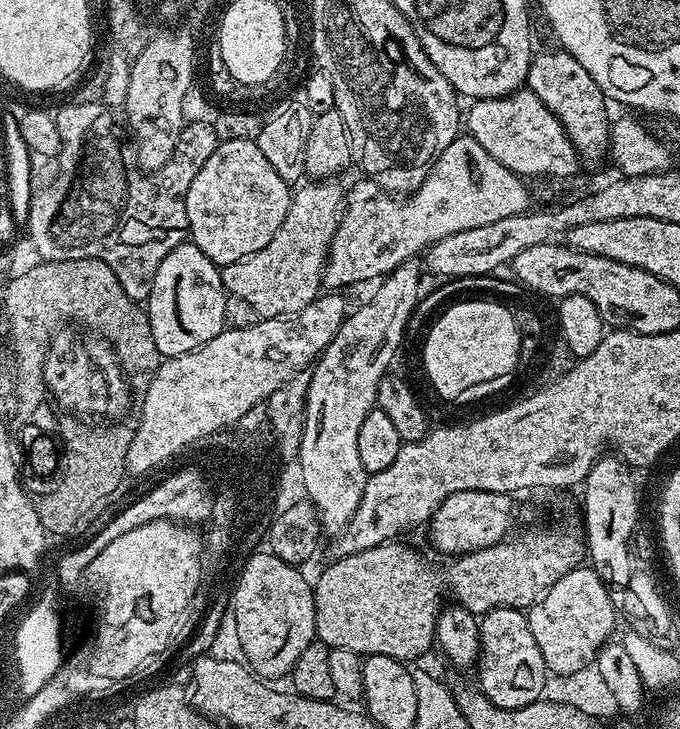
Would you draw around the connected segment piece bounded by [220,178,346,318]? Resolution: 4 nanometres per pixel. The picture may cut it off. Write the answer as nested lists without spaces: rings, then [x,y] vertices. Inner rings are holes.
[[[325,178],[297,187],[278,234],[262,250],[220,268],[228,296],[237,296],[254,306],[260,318],[287,318],[306,310],[321,295],[324,265],[346,203],[345,185],[336,180]]]

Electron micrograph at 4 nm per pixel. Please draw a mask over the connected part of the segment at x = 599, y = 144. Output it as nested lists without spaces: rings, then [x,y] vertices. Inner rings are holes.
[[[563,50],[555,51],[537,51],[533,55],[526,81],[527,91],[535,94],[558,118],[574,146],[579,163],[600,164],[609,155],[612,143],[610,115],[608,116],[609,101],[598,82],[594,82],[594,78],[586,74],[578,58]]]

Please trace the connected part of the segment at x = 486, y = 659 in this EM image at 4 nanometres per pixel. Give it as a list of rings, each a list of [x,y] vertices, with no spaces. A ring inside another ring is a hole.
[[[495,608],[483,613],[480,621],[479,691],[499,708],[521,708],[540,699],[542,684],[549,675],[542,650],[530,634],[527,615],[518,608]]]

